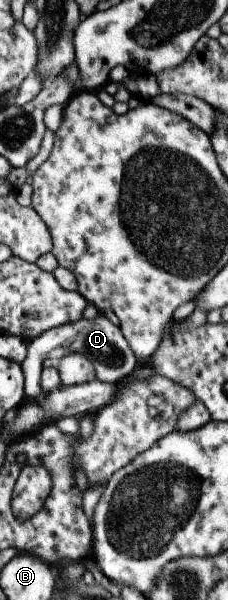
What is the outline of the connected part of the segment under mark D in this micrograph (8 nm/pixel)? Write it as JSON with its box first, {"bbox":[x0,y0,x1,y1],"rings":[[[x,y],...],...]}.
{"bbox":[21,312,137,402],"rings":[[[102,312],[93,319],[85,319],[83,316],[75,322],[65,323],[58,327],[43,331],[38,337],[34,337],[27,344],[26,359],[22,361],[21,369],[24,371],[23,390],[26,401],[40,402],[45,395],[39,386],[38,374],[44,360],[57,361],[61,357],[78,354],[84,356],[95,371],[95,379],[106,383],[118,383],[122,378],[128,377],[137,366],[136,359],[128,342],[124,339],[120,328],[114,326]]]}

